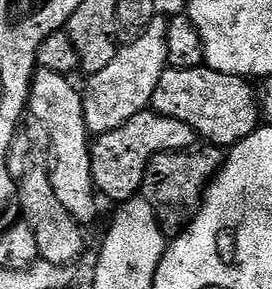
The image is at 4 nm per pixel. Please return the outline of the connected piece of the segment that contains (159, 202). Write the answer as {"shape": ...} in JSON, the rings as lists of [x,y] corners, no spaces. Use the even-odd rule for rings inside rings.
{"shape":[[[196,146],[185,152],[162,152],[154,156],[145,170],[141,195],[153,206],[159,223],[174,230],[190,225],[199,211],[207,185],[223,168],[224,159],[224,149],[219,146]]]}

